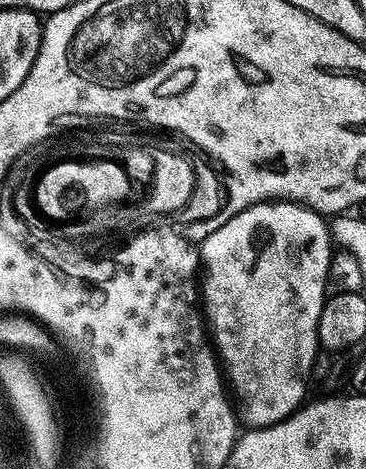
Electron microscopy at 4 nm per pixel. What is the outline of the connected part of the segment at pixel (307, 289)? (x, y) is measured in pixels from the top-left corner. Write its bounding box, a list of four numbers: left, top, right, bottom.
[200,200,332,428]

